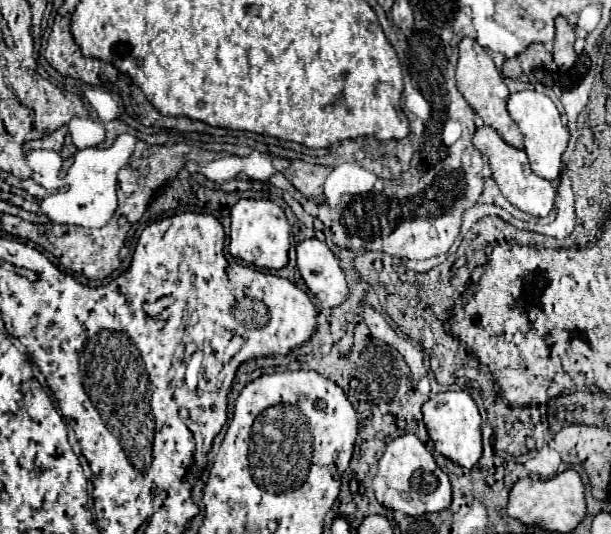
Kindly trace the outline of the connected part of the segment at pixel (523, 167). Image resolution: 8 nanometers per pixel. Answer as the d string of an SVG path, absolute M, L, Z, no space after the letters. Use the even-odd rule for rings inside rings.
M477 128L475 136L473 136L473 144L481 150L481 154L485 154L489 158L489 166L493 170L493 180L497 182L501 194L519 210L531 214L531 216L541 216L545 218L555 202L555 188L549 180L539 178L527 160L525 150L517 150L513 146L509 146L507 142L503 142L503 138L493 130L493 128Z

